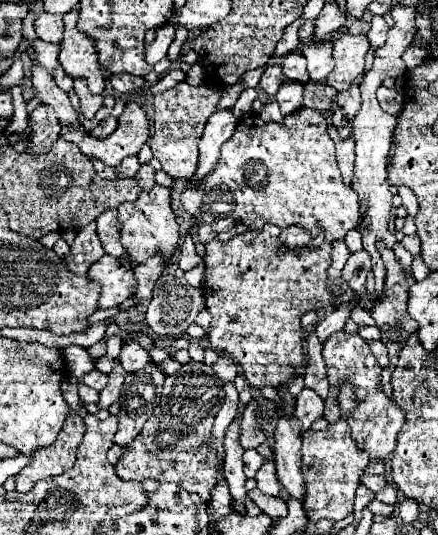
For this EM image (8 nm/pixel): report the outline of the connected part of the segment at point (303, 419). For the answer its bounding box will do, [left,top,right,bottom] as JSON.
[294,389,324,431]

